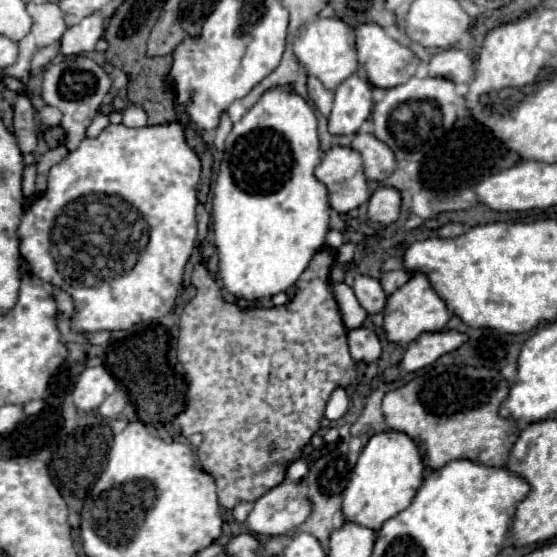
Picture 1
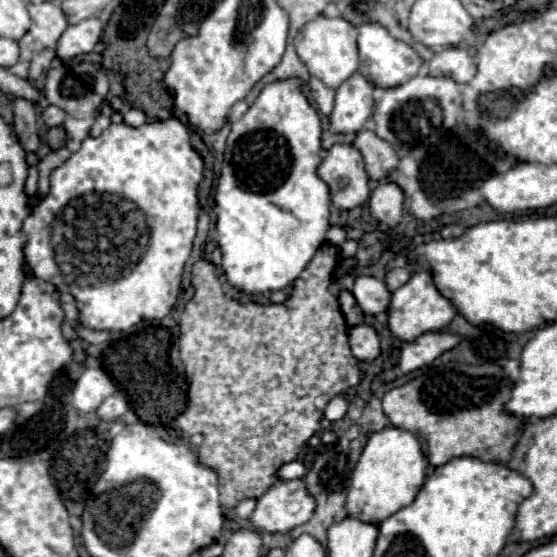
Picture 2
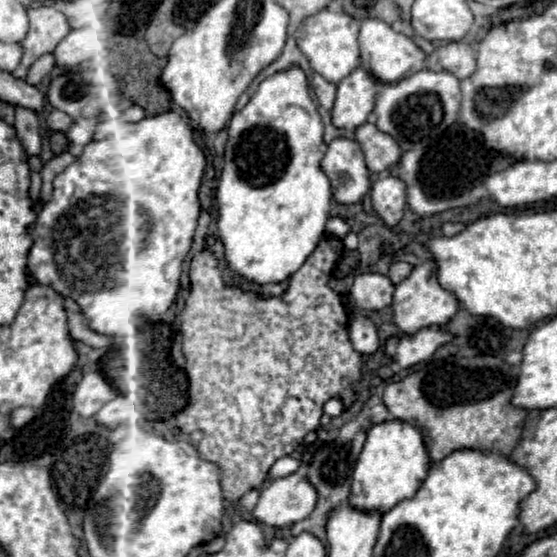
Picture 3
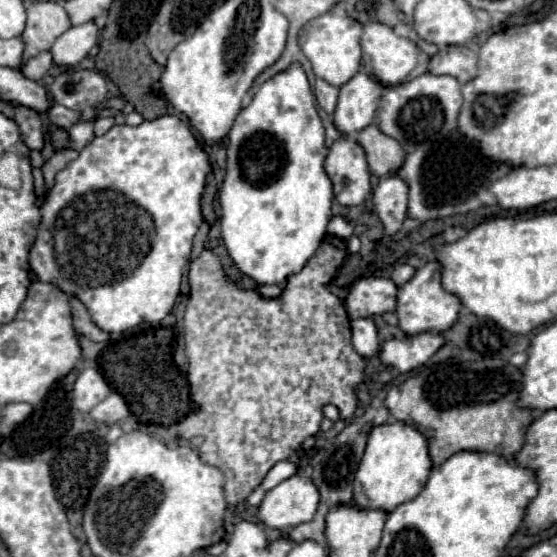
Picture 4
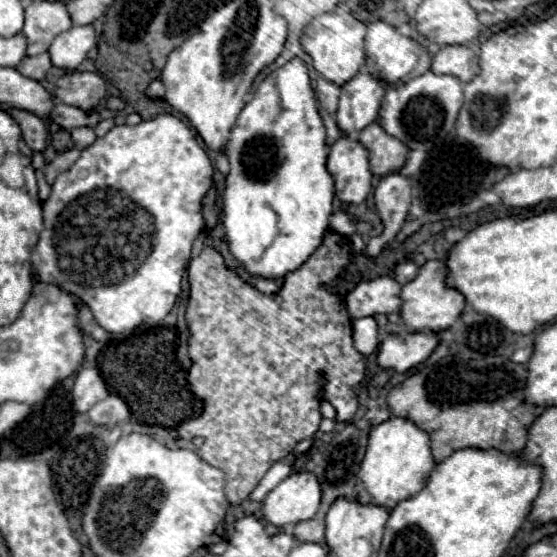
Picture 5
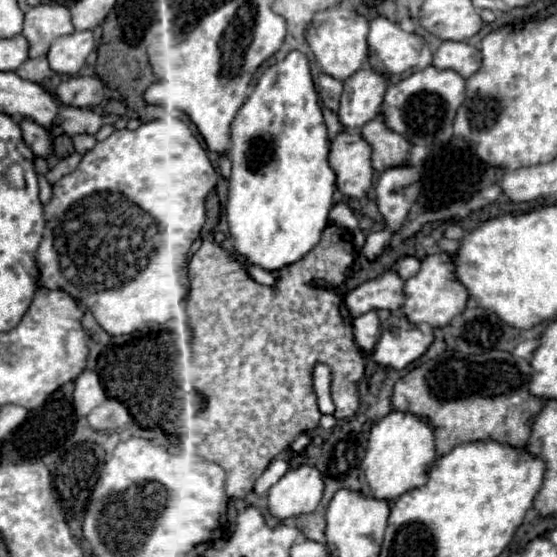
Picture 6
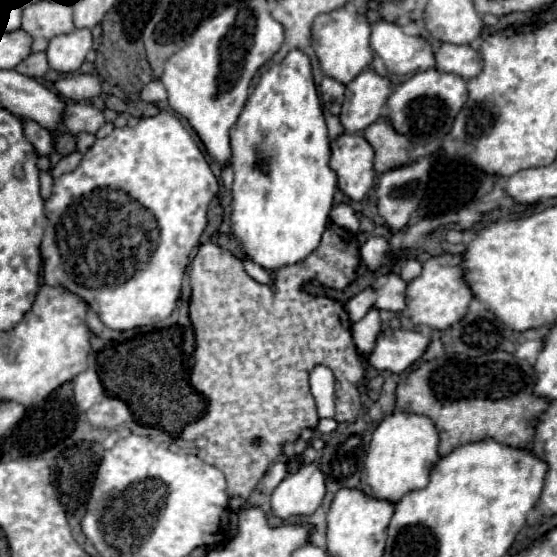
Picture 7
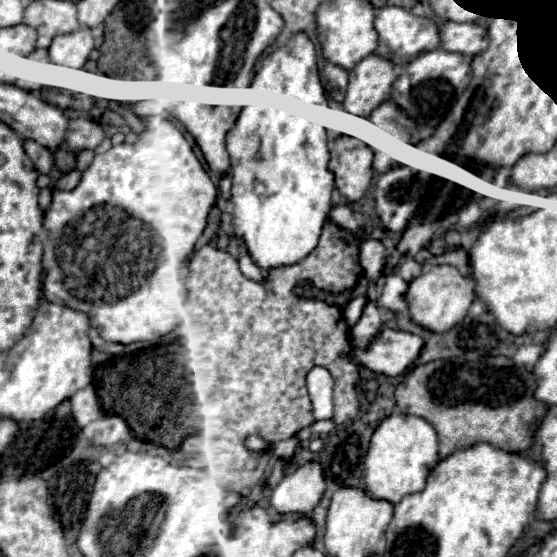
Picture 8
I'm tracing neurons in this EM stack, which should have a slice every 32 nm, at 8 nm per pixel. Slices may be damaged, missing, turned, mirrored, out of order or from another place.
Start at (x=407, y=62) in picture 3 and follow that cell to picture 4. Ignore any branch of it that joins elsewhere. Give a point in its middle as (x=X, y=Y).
(x=392, y=59)

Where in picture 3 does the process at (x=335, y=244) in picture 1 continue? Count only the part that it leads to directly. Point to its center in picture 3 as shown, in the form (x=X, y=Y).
(x=338, y=227)

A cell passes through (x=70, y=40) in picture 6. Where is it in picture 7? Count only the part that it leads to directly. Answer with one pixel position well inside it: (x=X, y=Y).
(x=66, y=53)

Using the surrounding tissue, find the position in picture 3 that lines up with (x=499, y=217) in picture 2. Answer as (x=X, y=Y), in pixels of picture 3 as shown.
(x=499, y=212)

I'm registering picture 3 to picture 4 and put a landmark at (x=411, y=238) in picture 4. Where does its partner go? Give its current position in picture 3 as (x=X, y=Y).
(x=411, y=233)

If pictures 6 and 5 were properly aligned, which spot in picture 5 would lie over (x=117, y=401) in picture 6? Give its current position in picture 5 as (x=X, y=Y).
(x=117, y=397)

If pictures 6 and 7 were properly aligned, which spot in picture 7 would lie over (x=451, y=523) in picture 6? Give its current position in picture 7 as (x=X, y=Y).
(x=451, y=527)

